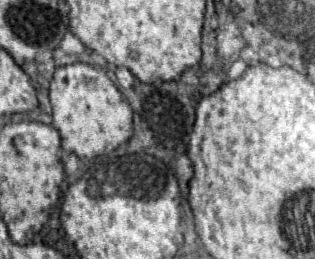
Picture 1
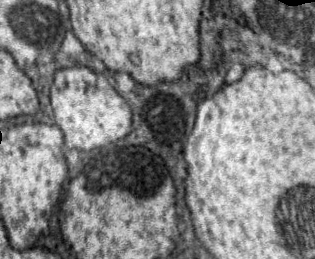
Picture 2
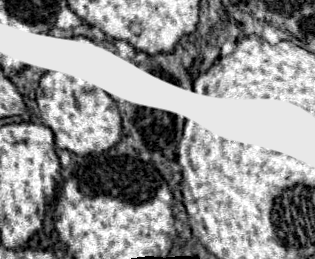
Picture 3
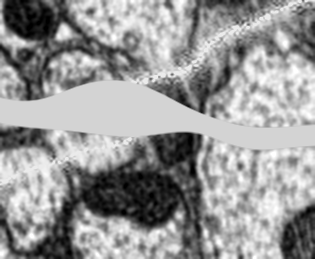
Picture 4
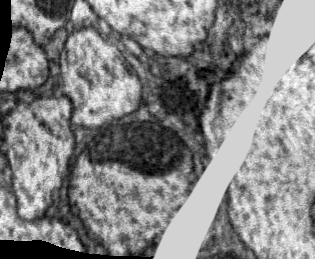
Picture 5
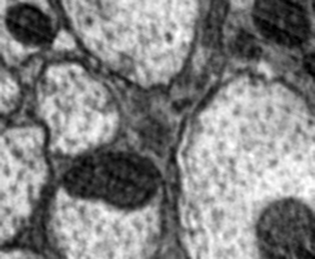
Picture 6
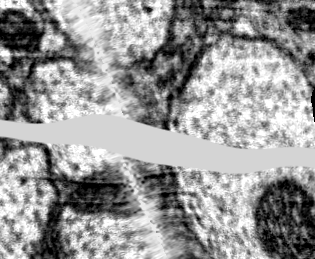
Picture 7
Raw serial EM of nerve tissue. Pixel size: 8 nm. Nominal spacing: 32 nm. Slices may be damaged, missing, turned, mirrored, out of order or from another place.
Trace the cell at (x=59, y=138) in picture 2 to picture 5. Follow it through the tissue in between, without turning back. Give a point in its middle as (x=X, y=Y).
(x=42, y=146)

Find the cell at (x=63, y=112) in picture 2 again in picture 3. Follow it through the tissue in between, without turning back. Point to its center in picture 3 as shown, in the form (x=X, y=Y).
(x=84, y=119)

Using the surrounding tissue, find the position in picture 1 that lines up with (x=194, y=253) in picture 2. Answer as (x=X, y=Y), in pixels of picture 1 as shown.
(x=196, y=256)

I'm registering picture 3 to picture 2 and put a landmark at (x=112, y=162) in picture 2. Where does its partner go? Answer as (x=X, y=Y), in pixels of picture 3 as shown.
(x=105, y=173)

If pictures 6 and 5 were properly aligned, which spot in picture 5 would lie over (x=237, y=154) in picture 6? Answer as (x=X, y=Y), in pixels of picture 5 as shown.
(x=284, y=133)

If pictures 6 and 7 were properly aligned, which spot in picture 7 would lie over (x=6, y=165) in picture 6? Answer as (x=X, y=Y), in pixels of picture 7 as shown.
(x=12, y=191)

